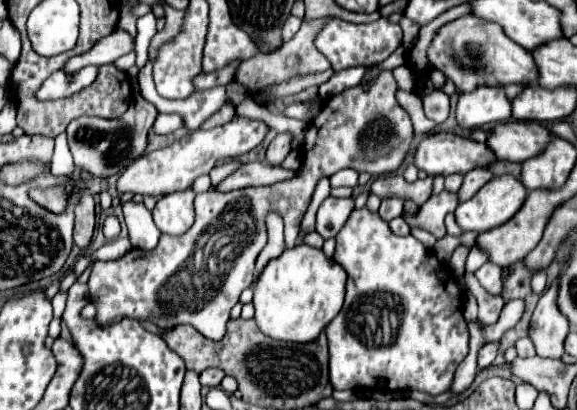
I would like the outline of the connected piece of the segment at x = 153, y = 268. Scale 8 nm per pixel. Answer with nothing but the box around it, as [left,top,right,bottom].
[88,71,414,339]

